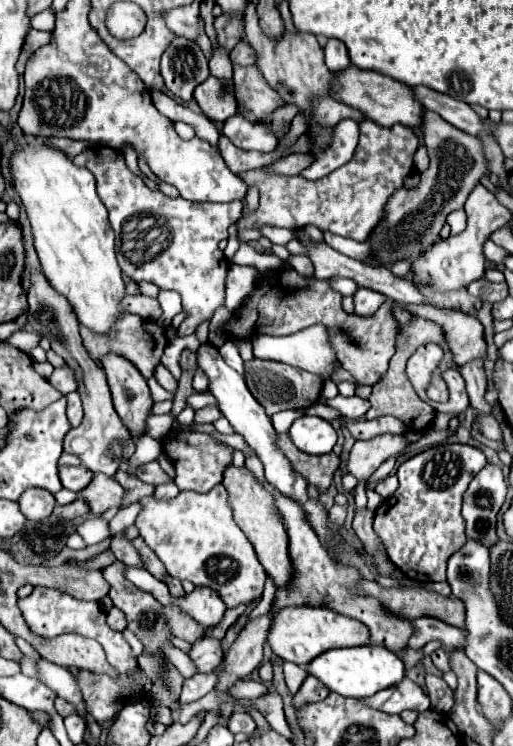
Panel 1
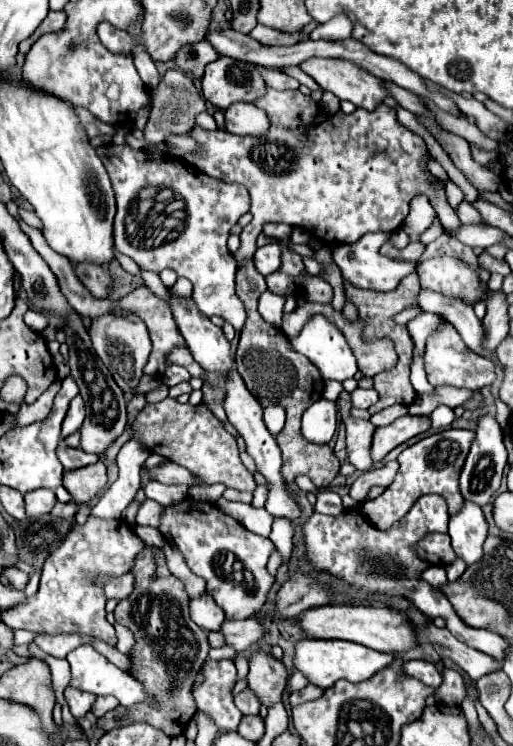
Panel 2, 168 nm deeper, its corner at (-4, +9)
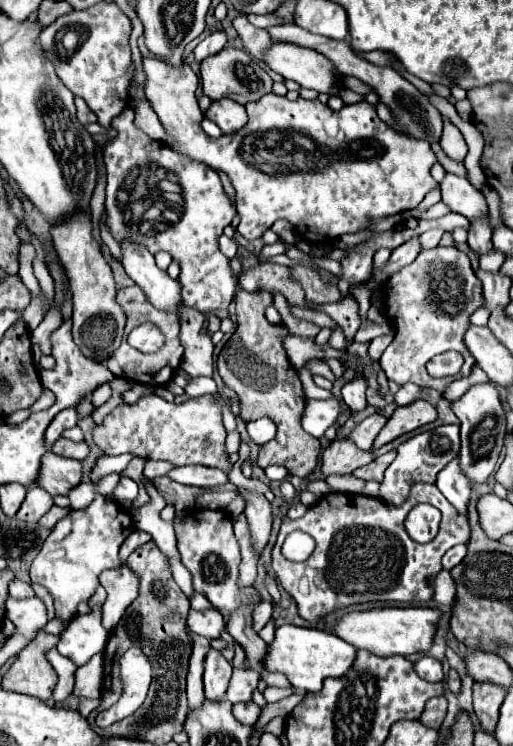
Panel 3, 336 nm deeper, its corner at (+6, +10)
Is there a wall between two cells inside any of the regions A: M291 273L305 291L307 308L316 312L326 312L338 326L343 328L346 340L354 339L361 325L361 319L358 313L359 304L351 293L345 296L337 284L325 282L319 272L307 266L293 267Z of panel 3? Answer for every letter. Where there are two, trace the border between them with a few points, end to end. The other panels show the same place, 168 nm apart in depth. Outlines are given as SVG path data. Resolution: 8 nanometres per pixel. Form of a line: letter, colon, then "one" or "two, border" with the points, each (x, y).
A: two, border (345, 297), (337, 302), (327, 301), (321, 304), (314, 303), (310, 299), (306, 300)

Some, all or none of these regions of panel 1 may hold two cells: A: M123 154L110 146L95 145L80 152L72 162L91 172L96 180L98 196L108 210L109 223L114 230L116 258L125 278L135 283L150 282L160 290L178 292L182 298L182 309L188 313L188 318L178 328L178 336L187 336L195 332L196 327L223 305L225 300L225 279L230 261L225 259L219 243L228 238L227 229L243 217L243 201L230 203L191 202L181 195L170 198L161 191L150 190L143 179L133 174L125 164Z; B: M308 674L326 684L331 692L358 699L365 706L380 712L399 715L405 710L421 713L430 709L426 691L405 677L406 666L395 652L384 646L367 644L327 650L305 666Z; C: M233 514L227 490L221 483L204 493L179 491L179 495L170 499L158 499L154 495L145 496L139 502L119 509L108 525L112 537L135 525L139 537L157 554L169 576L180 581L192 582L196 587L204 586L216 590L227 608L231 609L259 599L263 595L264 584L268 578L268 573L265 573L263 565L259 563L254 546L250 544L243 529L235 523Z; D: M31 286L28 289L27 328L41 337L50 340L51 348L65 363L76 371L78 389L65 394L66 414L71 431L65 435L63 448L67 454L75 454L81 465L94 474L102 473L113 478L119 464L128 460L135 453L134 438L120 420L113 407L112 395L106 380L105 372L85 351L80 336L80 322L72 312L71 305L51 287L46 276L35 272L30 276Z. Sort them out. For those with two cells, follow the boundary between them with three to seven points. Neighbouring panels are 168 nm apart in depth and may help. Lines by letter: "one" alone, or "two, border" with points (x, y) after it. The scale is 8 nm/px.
A: one
B: two, border (404, 676), (395, 685), (380, 689), (372, 695), (357, 698)
C: two, border (140, 501), (141, 507), (133, 522), (134, 524)
D: two, border (78, 389), (83, 415), (81, 421), (72, 427)

